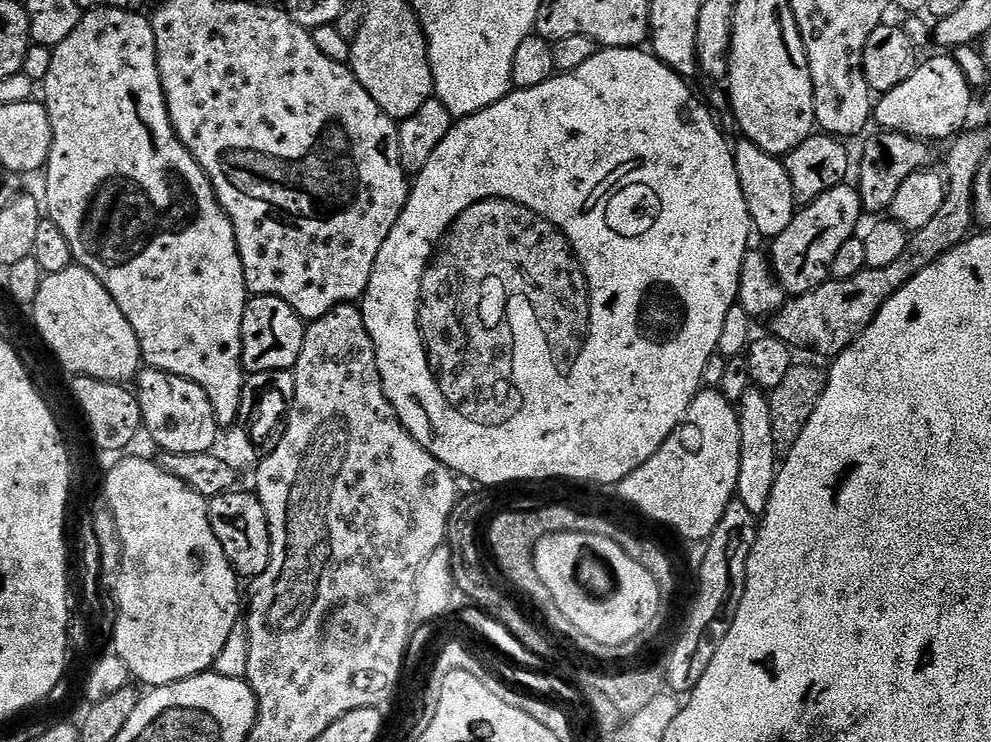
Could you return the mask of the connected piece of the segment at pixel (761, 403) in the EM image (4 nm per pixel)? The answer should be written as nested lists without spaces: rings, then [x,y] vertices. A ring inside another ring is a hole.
[[[753,386],[742,394],[738,405],[740,418],[740,473],[736,496],[744,503],[744,508],[755,518],[763,517],[774,490],[778,471],[778,455],[773,439],[773,427],[770,420],[770,400],[761,389]]]

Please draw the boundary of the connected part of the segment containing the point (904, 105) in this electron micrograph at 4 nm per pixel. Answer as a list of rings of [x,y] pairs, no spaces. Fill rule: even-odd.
[[[951,55],[932,56],[928,61],[917,63],[916,69],[902,82],[902,86],[894,86],[894,90],[883,93],[874,104],[874,120],[880,123],[879,127],[885,132],[897,132],[913,136],[916,140],[933,142],[932,140],[944,140],[955,137],[961,131],[964,119],[968,116],[968,111],[972,108],[972,95],[974,89],[968,84],[965,76],[965,69],[960,69],[960,64],[956,60],[951,60]]]

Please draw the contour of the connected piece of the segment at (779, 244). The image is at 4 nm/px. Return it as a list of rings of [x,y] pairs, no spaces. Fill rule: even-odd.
[[[845,182],[834,186],[834,190],[826,190],[826,194],[814,202],[803,205],[790,226],[786,226],[786,230],[771,241],[772,269],[776,271],[777,282],[789,297],[801,296],[826,283],[830,279],[834,254],[838,254],[838,249],[857,235],[862,205],[859,191],[850,185]]]

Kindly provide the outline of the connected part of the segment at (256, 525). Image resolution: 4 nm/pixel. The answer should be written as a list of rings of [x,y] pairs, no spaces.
[[[240,491],[223,492],[221,496],[211,497],[208,500],[208,517],[214,538],[218,538],[237,577],[255,578],[266,570],[266,566],[270,566],[270,530],[260,497],[251,491]]]

